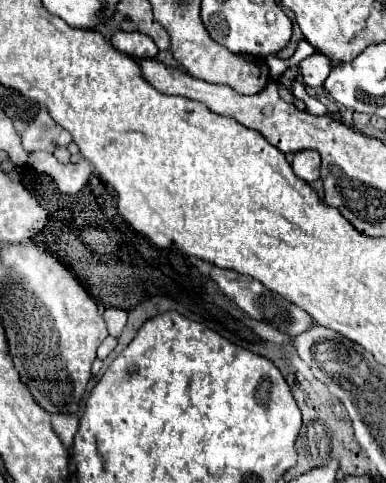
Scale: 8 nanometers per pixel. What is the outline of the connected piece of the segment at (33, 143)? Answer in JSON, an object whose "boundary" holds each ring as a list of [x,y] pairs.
{"boundary":[[[40,109],[34,121],[22,133],[22,145],[28,153],[34,151],[54,151],[56,147],[66,147],[72,141],[72,135],[60,127],[52,117]]]}

